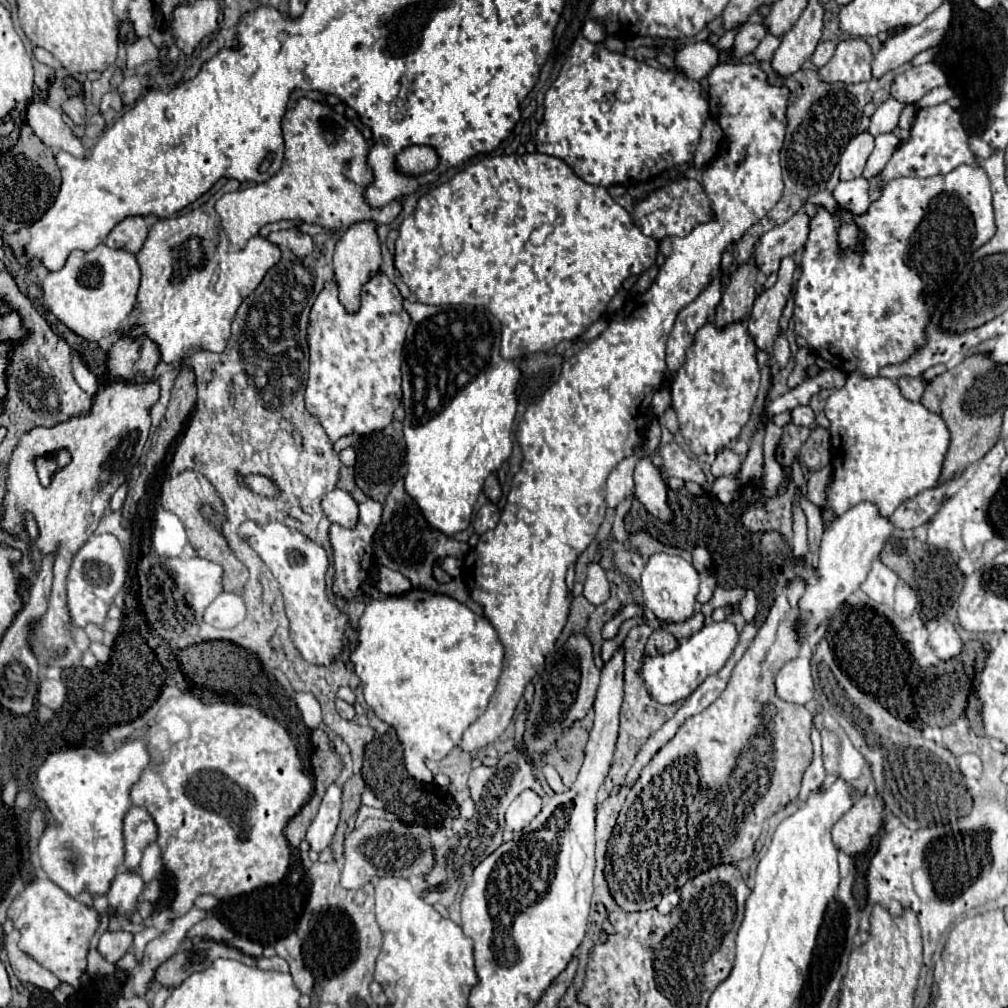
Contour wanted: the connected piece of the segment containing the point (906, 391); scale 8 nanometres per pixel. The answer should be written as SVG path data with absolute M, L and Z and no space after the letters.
M901 377L897 379L901 395L909 401L919 401L925 391L925 381L921 377Z

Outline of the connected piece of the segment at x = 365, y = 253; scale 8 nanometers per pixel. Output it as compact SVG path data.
M371 221L353 223L345 235L335 245L335 279L339 283L339 301L347 311L357 311L359 307L359 291L367 279L371 279L381 267L381 245L377 237L377 225Z

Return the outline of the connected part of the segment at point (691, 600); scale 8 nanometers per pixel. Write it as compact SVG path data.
M653 553L641 573L641 589L643 589L643 603L651 609L657 619L669 623L683 623L693 615L697 593L699 593L699 575L695 567L677 555L667 553Z

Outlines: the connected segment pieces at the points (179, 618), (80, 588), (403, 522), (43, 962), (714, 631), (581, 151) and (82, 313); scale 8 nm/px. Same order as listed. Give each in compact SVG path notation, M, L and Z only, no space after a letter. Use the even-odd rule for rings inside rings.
M147 555L137 567L141 577L141 605L151 627L167 641L177 643L179 647L191 645L191 633L203 623L203 609L223 591L221 589L221 567L201 559L201 557L159 557Z
M93 535L75 555L69 579L67 579L67 607L73 619L73 625L85 627L87 623L103 625L113 597L123 587L127 575L127 561L123 557L121 543L115 535Z
M397 481L391 489L391 493L387 495L387 501L383 505L383 521L375 533L375 557L381 565L399 571L401 575L405 575L413 587L421 587L421 589L429 589L435 593L445 593L461 603L465 603L469 599L467 586L461 578L454 578L452 584L439 585L433 579L433 565L439 557L457 557L463 559L469 552L469 545L449 539L439 531L433 531L425 517L421 515L417 503L405 493L403 489L403 481Z
M45 877L31 881L23 893L19 893L7 909L7 917L21 933L19 949L35 959L41 967L49 969L59 981L79 989L79 977L85 971L85 957L89 941L99 927L99 915L95 909L87 909L63 889Z
M721 621L721 623L705 625L689 639L681 639L679 647L671 653L645 657L641 675L643 675L643 681L647 683L649 695L661 705L673 705L681 699L687 699L709 675L717 673L725 665L725 661L731 657L737 645L737 639L739 639L739 633L735 625L731 621Z
M577 37L569 57L565 59L559 77L545 93L543 123L537 129L537 151L563 159L583 181L601 187L635 185L657 177L659 173L693 161L701 139L701 129L709 117L709 103L701 95L701 85L681 73L655 69L647 63L621 53L611 53L603 43L591 43ZM605 95L613 95L609 109L603 109Z
M97 245L93 251L73 251L63 269L43 279L43 301L49 311L73 333L87 341L99 341L115 333L135 307L141 271L135 255Z

